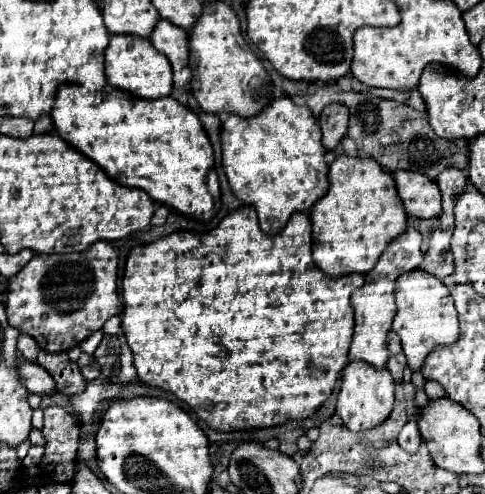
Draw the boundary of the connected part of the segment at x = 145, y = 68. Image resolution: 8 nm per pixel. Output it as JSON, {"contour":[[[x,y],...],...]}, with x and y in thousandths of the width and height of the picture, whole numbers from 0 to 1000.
{"contour":[[[229,69],[225,93],[216,101],[216,154],[229,174],[266,182],[270,190],[282,190],[282,198],[320,202],[332,194],[348,194],[357,178],[353,134],[340,109],[324,105],[307,81],[282,77],[274,69]]]}

